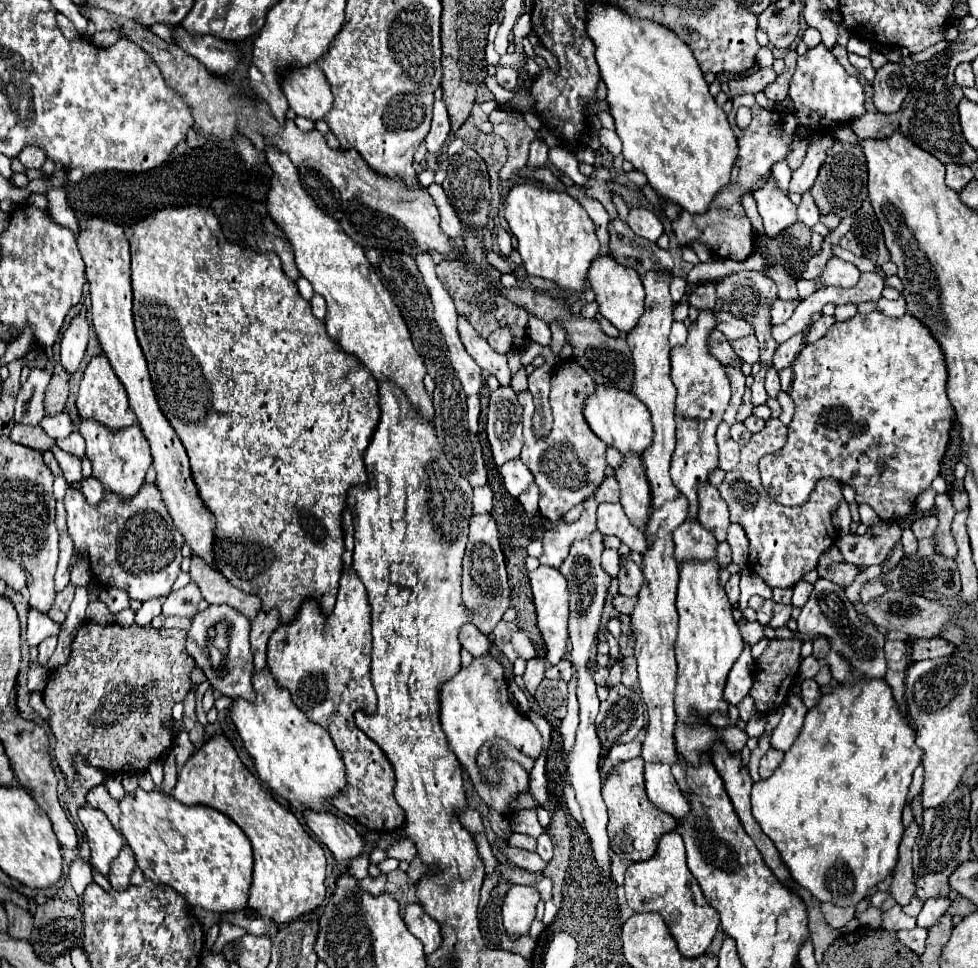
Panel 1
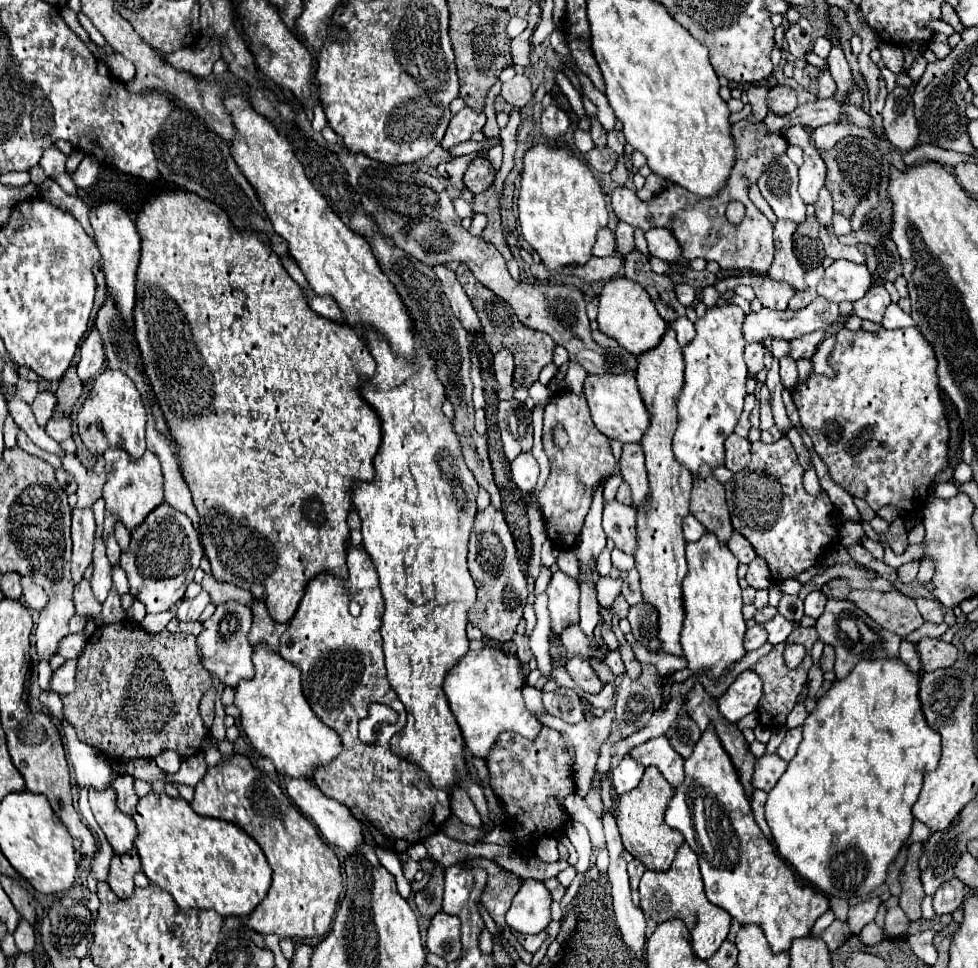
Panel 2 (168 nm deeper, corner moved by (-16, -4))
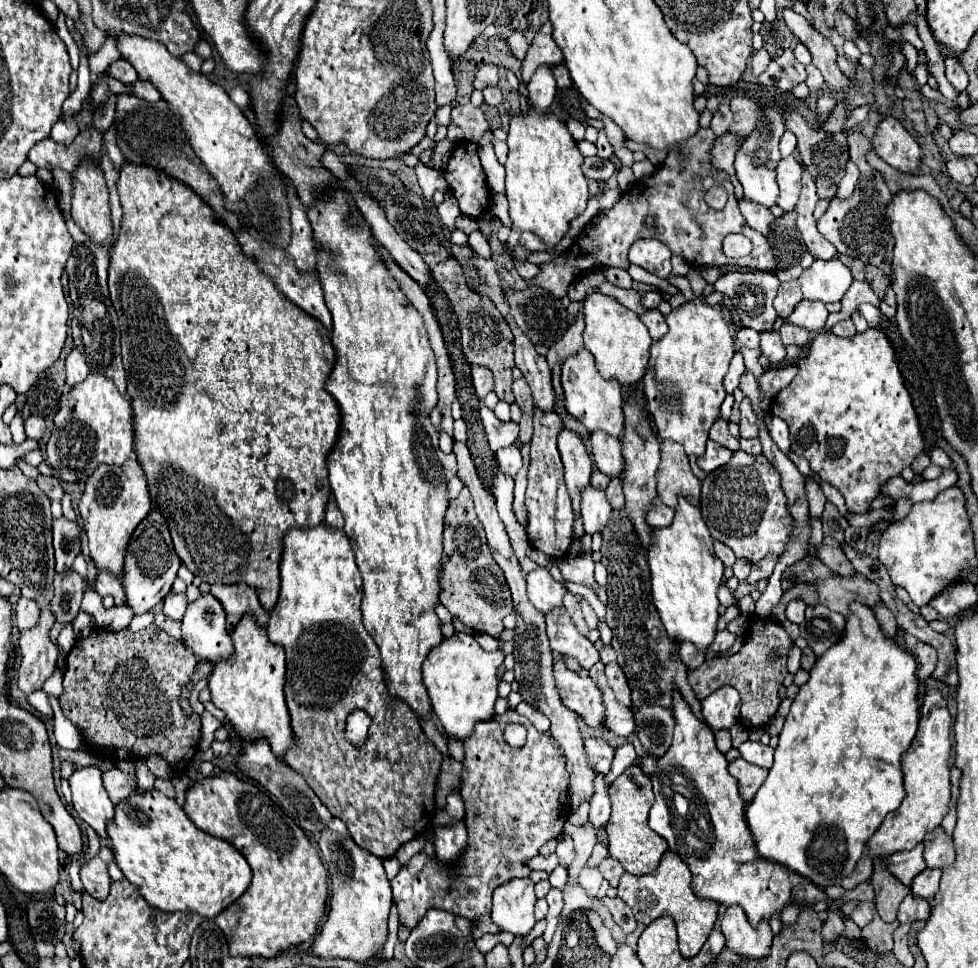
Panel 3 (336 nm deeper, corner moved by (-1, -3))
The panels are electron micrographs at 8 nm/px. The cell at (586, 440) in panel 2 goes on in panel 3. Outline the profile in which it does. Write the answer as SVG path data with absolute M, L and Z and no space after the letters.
M535 409L533 419L533 439L531 439L531 465L529 465L529 487L525 493L525 507L527 507L527 535L535 549L543 551L553 559L561 559L567 555L569 545L573 541L573 511L571 499L569 505L557 505L557 491L561 489L563 495L563 465L557 451L557 433L561 429L561 417L553 413L545 413Z

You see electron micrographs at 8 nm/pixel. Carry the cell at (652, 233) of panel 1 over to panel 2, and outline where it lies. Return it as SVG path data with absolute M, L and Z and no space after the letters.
M652 228L646 232L646 240L648 240L648 252L652 256L658 256L668 262L676 262L680 258L680 246L670 230Z

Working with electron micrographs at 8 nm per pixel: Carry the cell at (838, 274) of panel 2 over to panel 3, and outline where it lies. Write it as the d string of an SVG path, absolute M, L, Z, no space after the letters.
M815 259L813 265L805 269L799 277L803 297L823 303L841 301L851 281L851 271L839 259Z

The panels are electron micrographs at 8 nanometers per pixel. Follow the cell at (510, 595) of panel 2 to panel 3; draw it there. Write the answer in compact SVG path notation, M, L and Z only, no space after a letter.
M467 487L455 501L449 503L445 513L443 533L443 561L441 561L441 593L439 601L463 625L499 639L503 631L503 617L513 611L511 591L507 587L501 567L493 561L485 531L473 509L473 497Z

